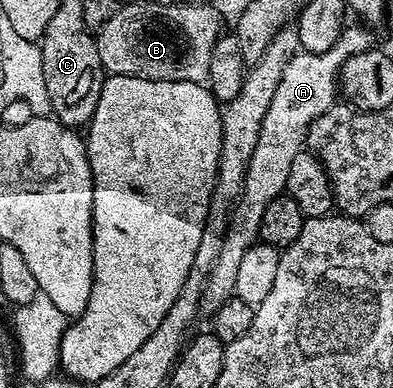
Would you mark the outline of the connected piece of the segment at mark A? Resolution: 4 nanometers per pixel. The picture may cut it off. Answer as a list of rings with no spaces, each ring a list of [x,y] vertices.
[[[359,23],[348,24],[337,43],[329,47],[329,51],[300,51],[289,59],[281,75],[281,83],[277,83],[277,91],[273,91],[273,103],[269,103],[269,111],[265,111],[265,119],[261,123],[253,155],[245,171],[245,183],[235,208],[229,214],[227,231],[219,245],[219,254],[211,264],[207,280],[203,283],[201,305],[204,310],[214,311],[233,296],[237,283],[237,266],[240,265],[241,255],[245,255],[247,248],[259,241],[261,215],[265,215],[265,207],[269,207],[273,199],[284,196],[289,167],[293,164],[293,159],[297,159],[297,155],[304,152],[311,124],[337,103],[337,94],[340,92],[339,68],[353,55],[372,48],[373,41],[362,28],[366,29]]]

